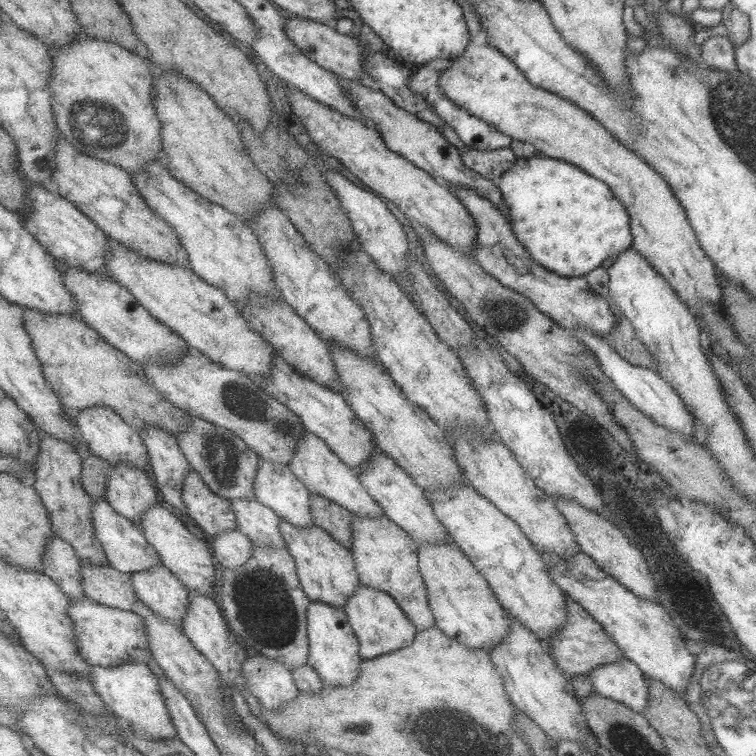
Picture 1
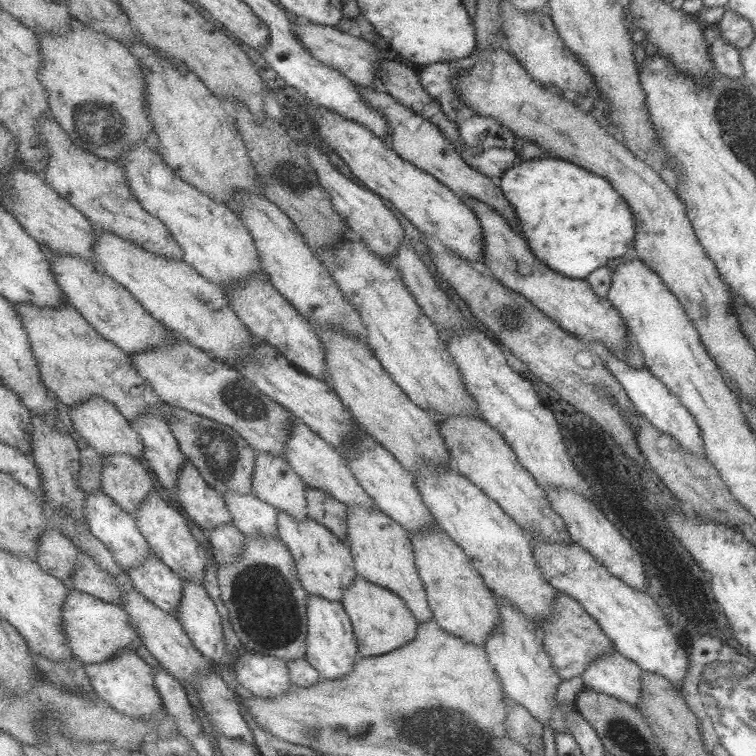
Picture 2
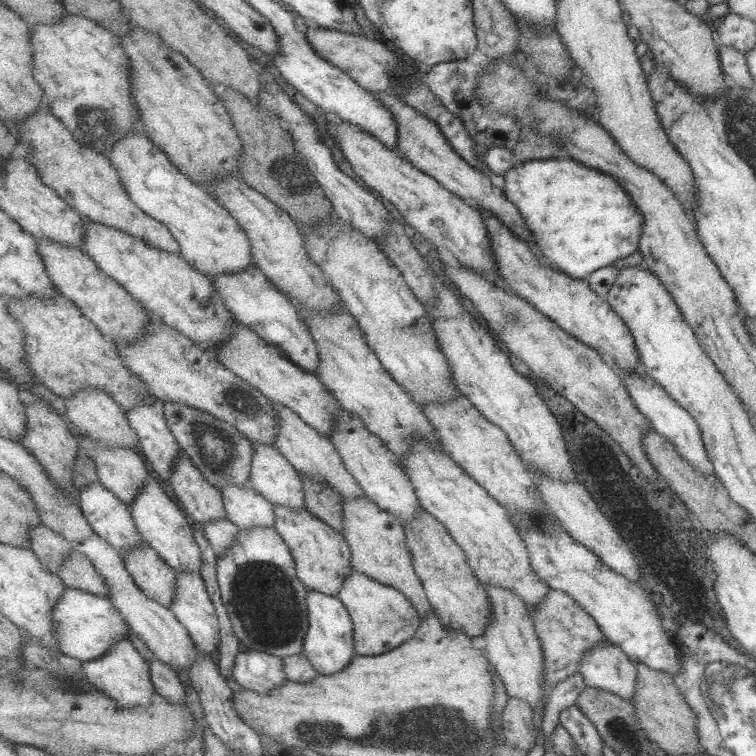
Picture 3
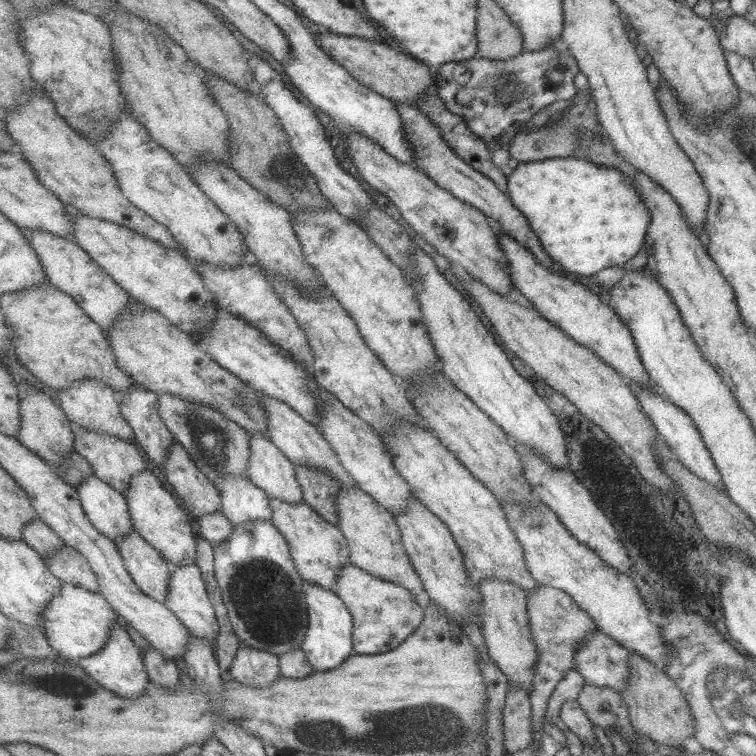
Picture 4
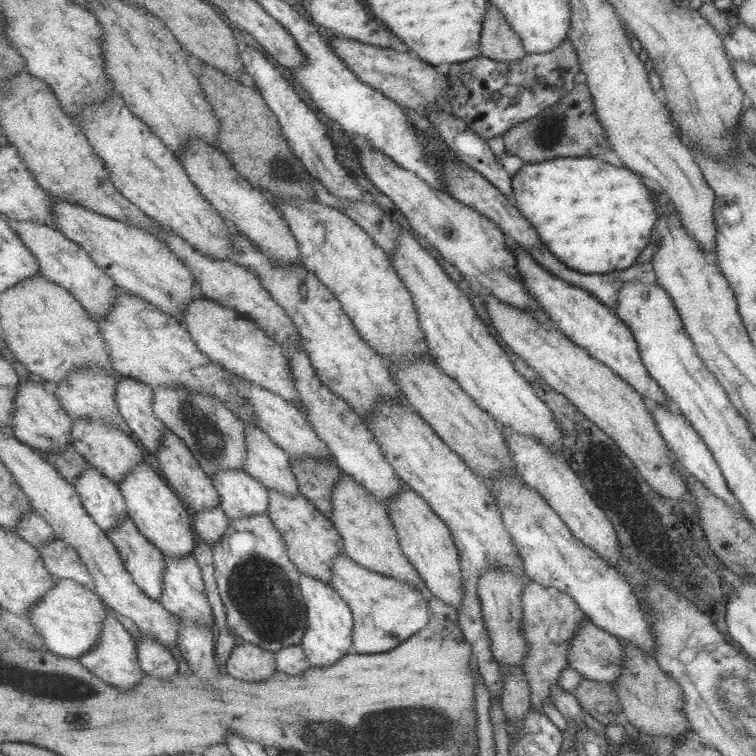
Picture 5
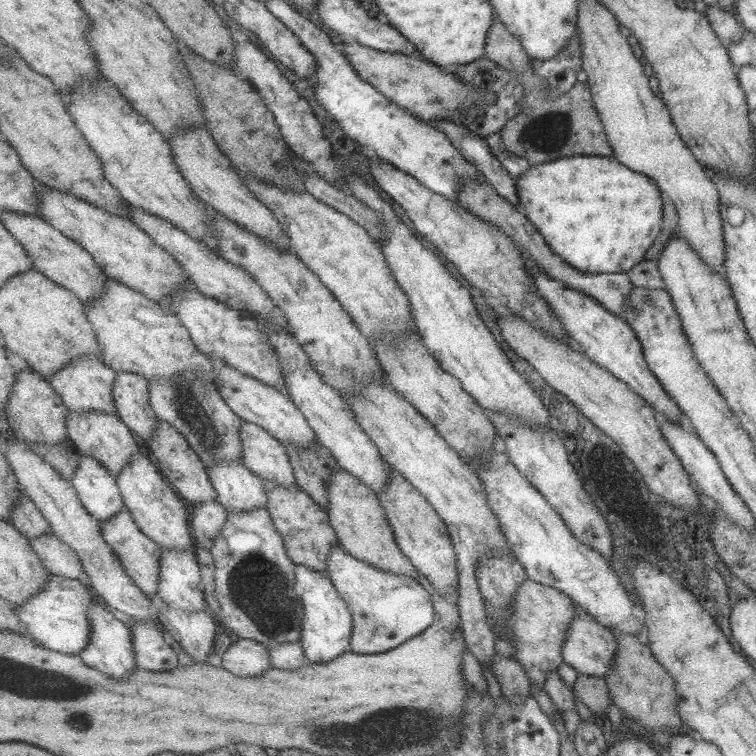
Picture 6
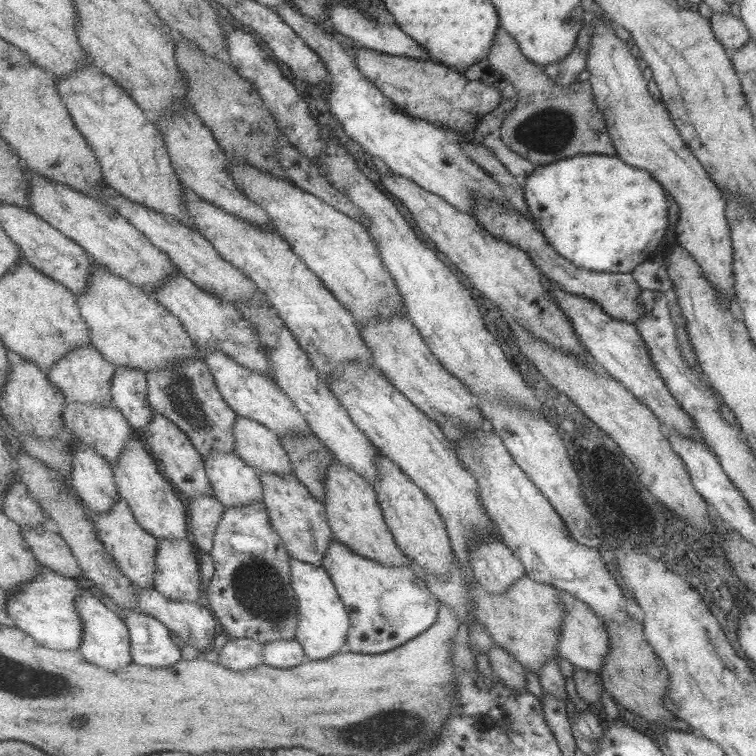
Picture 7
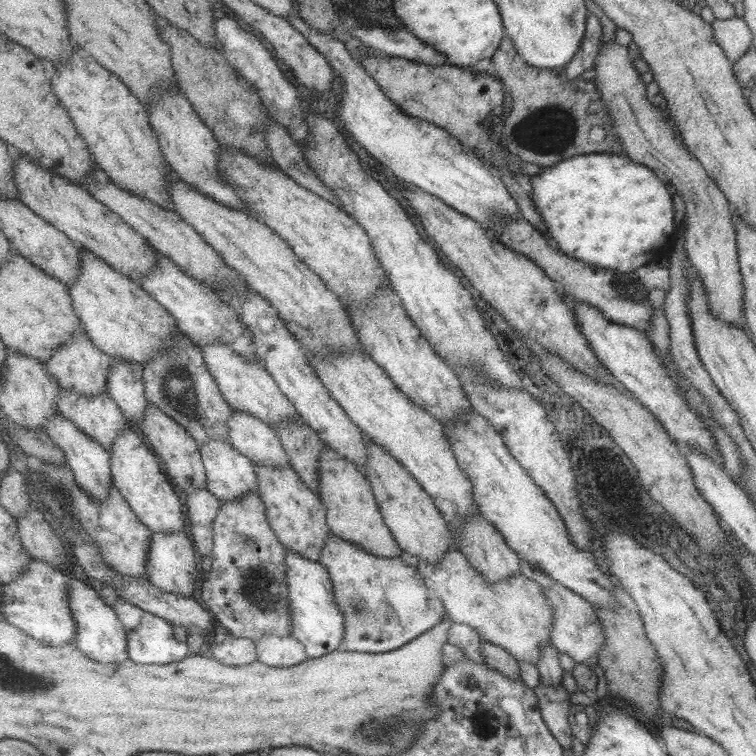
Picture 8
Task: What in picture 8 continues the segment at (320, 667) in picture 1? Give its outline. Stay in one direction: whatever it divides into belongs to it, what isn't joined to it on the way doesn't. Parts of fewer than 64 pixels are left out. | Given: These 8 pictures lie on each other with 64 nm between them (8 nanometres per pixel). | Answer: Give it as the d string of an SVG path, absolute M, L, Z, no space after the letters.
M287 549L287 582L291 592L291 616L294 617L292 635L306 648L309 659L337 651L346 638L347 618L335 600L334 581L326 565Z

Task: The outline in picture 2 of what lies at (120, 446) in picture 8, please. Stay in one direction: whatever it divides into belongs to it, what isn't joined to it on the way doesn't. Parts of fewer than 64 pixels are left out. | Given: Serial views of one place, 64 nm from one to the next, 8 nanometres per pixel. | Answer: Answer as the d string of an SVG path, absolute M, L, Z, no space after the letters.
M159 492L151 493L147 497L146 503L142 505L139 512L135 514L137 524L151 544L154 552L163 559L163 562L174 569L182 576L184 581L199 581L203 583L205 580L205 572L207 572L207 551L197 542L197 538L191 534L189 526L189 518L185 518L185 514L181 514L178 508L167 504L163 500L163 496Z

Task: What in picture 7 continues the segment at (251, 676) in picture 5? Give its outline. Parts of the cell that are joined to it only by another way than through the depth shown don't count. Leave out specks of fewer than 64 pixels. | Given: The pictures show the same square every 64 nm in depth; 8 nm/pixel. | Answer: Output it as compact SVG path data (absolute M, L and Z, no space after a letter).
M230 637L225 647L217 652L219 662L233 671L247 671L265 663L264 644L252 638Z

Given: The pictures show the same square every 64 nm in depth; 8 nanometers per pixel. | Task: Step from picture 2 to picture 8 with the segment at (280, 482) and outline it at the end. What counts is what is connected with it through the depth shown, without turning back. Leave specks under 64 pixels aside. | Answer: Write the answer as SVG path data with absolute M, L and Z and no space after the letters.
M233 410L230 426L229 443L254 463L271 467L292 466L276 428L267 421L241 410Z

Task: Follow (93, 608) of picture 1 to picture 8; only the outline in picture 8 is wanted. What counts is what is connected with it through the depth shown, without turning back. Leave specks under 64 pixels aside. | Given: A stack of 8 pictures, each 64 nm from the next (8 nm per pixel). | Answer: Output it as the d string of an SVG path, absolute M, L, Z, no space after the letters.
M34 558L27 571L19 575L19 579L3 585L1 612L5 614L7 622L53 648L76 644L75 635L79 634L79 628L70 600L73 581L75 578L68 572Z

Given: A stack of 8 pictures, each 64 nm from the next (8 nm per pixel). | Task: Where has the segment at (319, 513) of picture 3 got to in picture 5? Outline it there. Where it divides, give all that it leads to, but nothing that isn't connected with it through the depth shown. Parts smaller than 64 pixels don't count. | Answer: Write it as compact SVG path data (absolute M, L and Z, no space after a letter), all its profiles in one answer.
M307 456L297 457L292 459L294 465L294 472L300 484L301 493L307 497L324 516L332 520L334 506L333 506L333 491L335 491L336 484L342 477L342 468L334 457L323 457L323 459L315 459L315 457Z

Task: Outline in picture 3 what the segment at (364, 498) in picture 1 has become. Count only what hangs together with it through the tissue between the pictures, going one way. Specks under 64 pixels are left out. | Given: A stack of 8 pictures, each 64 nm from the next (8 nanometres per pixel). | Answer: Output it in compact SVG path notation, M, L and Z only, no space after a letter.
M275 404L275 406L278 410L279 424L281 424L275 447L290 460L291 464L294 464L302 477L328 482L329 486L333 485L344 499L367 497L362 485L359 484L354 473L346 467L342 454L338 452L330 438L323 436L317 429L307 424L307 421L303 420L303 417L296 414L291 408L279 404Z

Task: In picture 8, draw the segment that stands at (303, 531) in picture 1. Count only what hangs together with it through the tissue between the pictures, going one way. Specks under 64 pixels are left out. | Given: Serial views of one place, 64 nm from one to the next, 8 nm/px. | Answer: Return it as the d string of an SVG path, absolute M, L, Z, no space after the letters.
M254 463L258 469L259 493L266 505L267 517L279 540L287 549L293 549L307 559L319 561L323 547L331 536L328 524L328 508L322 497L305 484L302 477L292 466L271 467Z

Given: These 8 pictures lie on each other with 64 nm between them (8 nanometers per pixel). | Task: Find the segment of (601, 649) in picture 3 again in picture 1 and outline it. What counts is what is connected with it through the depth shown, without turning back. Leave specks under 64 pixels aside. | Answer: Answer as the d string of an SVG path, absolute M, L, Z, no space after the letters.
M624 657L593 668L587 680L591 682L593 692L617 701L633 712L643 714L643 709L647 707L649 684L635 663Z

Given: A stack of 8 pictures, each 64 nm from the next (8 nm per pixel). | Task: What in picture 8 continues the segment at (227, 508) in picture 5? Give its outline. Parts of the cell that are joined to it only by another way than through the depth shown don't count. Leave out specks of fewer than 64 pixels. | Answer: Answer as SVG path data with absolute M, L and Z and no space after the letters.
M208 440L200 446L206 465L209 491L224 502L239 499L249 491L259 491L258 469L248 456L229 442Z

